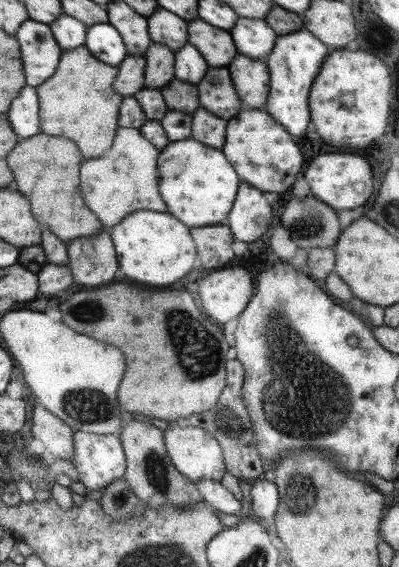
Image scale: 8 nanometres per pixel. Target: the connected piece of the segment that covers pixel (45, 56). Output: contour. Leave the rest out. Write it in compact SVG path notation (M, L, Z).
M30 19L21 26L16 37L24 54L28 86L39 88L57 72L61 50L56 36L48 24Z

